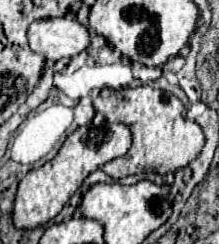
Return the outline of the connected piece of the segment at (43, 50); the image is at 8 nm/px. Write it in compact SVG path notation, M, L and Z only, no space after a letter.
M40 19L28 29L30 49L44 55L46 59L58 61L62 57L76 57L82 53L90 39L88 29L76 19Z

